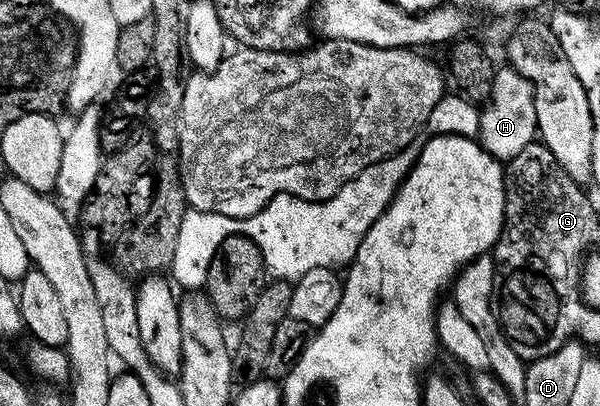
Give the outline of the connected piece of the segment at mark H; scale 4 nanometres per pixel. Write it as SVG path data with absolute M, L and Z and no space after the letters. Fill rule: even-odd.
M496 67L491 95L479 113L478 143L482 144L483 149L496 160L506 162L521 154L525 146L536 143L538 131L533 85L513 67Z

